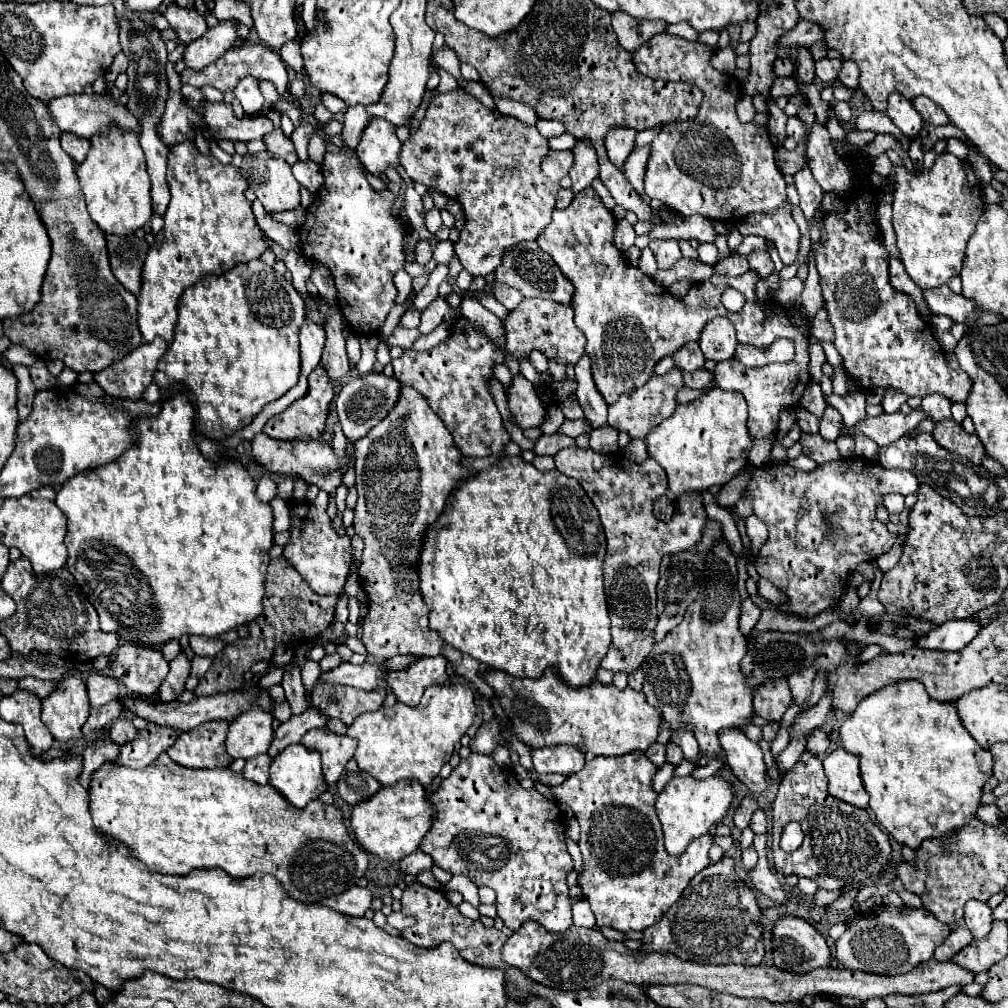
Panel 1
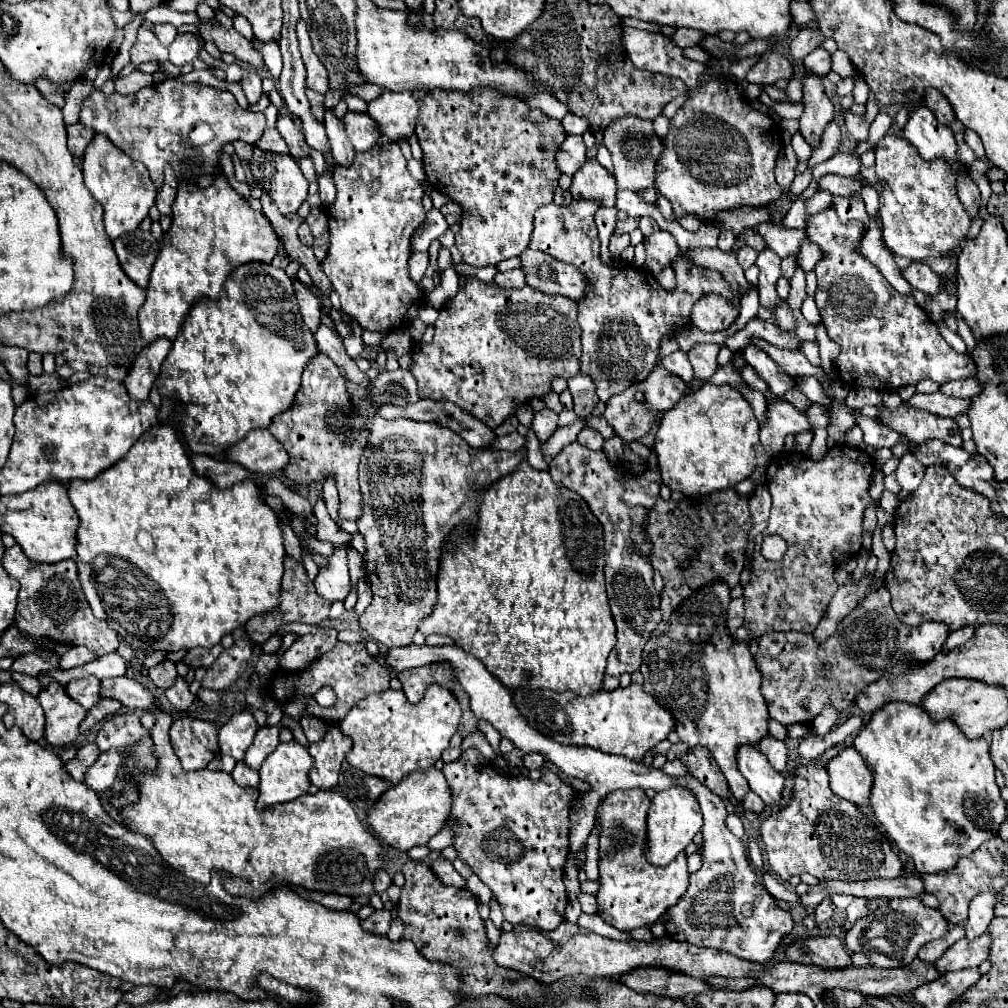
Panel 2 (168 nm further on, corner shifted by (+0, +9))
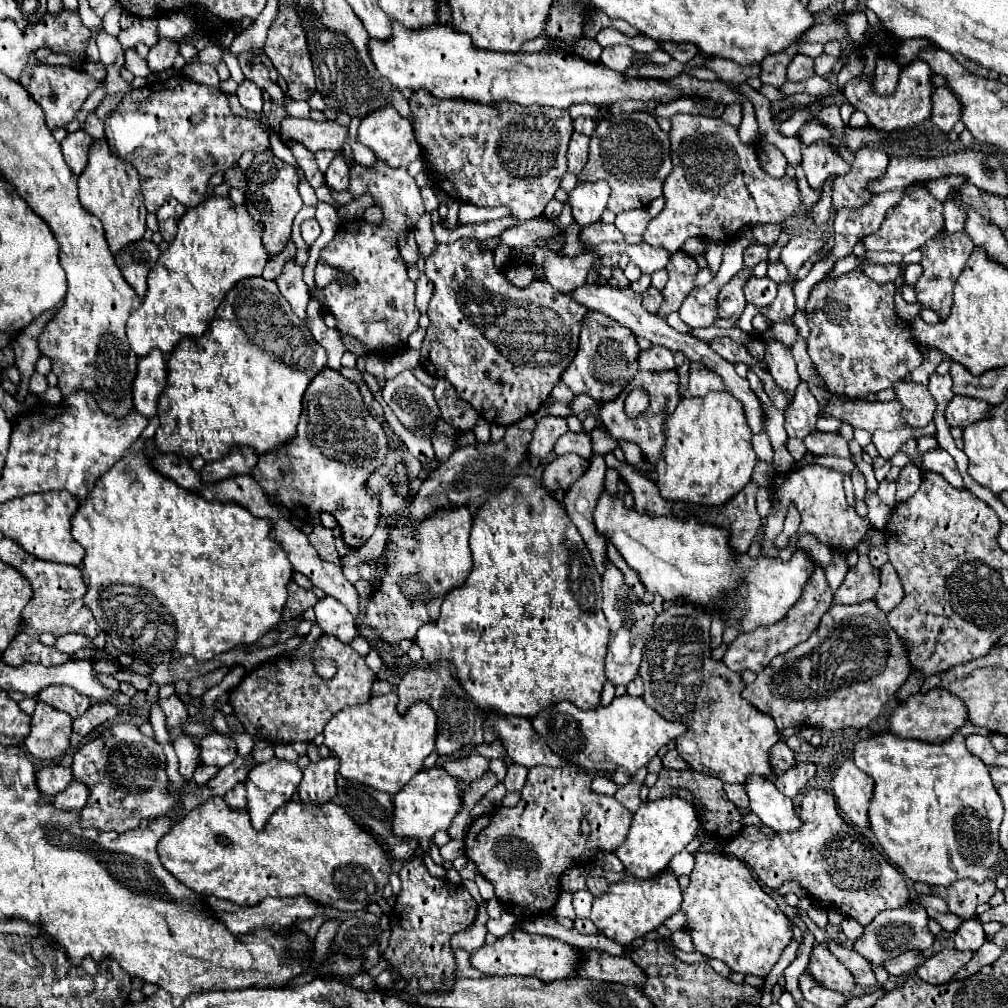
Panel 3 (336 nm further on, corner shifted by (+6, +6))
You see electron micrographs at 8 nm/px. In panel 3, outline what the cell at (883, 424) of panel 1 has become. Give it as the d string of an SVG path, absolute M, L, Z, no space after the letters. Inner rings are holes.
M954 396L946 408L946 420L950 426L966 428L980 420L986 420L990 416L990 410L992 410L992 404L984 400L976 400L968 396Z

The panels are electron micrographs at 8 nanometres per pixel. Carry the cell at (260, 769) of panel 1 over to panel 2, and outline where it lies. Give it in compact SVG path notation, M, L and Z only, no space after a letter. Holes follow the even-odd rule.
M238 761L238 763L236 763L236 767L234 767L234 771L232 771L232 777L234 777L234 781L236 781L238 785L242 785L242 787L258 787L258 783L260 783L258 771L252 769L252 767L248 767L244 761Z

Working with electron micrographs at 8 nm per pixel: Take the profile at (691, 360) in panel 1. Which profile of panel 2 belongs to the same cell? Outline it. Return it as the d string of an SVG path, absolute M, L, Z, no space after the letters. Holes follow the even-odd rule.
M700 343L688 351L688 359L690 359L690 363L694 367L694 375L698 379L708 381L712 377L714 369L718 367L718 363L716 363L718 351L720 351L720 345L714 345L714 343Z

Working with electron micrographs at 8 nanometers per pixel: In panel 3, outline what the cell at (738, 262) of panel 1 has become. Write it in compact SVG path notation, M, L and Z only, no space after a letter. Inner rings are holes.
M752 244L744 250L744 268L752 268L758 262L766 262L766 260L768 260L768 246Z

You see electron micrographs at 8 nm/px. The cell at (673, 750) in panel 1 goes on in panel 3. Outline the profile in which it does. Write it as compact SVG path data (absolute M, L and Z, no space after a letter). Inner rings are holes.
M670 746L668 754L664 756L662 762L664 762L664 768L672 768L672 770L684 770L684 768L688 768L688 764L682 760L682 756L676 752L674 746Z

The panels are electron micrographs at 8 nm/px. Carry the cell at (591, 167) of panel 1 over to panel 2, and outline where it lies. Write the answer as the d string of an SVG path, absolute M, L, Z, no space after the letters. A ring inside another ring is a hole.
M588 159L580 171L572 175L570 193L574 199L598 199L604 207L614 207L616 181L596 159Z

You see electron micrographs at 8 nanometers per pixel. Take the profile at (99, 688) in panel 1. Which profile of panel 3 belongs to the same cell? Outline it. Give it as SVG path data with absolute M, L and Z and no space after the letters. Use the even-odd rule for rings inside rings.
M48 686L48 688L40 690L34 700L46 702L48 706L70 714L72 718L84 714L84 710L88 710L88 706L90 706L90 698L78 694L70 686Z

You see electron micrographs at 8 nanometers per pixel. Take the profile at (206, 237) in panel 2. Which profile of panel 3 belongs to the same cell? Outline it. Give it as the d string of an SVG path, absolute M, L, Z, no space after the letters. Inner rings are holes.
M212 196L204 204L190 208L178 222L174 242L148 274L148 292L142 306L128 318L126 336L130 348L138 358L154 348L168 356L180 340L198 340L210 326L226 292L244 278L262 276L266 260L262 226L250 218L246 206L236 206L230 198Z

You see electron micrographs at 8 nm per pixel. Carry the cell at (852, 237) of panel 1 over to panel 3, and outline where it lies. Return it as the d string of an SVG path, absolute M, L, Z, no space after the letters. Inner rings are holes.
M852 270L838 280L822 280L818 282L810 298L806 302L806 320L810 326L808 334L808 356L824 380L826 390L832 394L848 396L848 398L866 398L868 394L876 394L884 388L890 388L896 380L904 380L914 368L922 364L922 352L916 340L910 336L910 326L896 316L894 310L894 282L878 284L868 276L860 274L860 270Z

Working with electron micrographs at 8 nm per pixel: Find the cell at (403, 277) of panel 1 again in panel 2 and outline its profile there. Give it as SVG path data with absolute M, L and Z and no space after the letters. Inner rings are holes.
M432 209L428 215L426 215L426 221L416 229L411 240L411 250L413 251L426 251L426 247L438 239L444 231L448 229L448 223L446 223L446 217L438 211L438 209Z

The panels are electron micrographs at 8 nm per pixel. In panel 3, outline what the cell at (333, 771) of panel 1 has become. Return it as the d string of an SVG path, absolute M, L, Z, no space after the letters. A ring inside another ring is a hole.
M324 758L316 764L310 764L304 770L304 778L298 786L300 802L322 806L336 796L336 772L338 762L334 758Z

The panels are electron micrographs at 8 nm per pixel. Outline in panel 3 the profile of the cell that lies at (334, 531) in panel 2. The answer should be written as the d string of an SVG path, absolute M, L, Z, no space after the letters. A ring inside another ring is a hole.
M318 524L318 526L314 526L314 530L308 536L308 540L316 548L316 552L318 552L318 556L322 560L332 562L332 564L342 564L342 558L338 556L336 546L334 546L334 532L332 530L328 530L322 524Z

